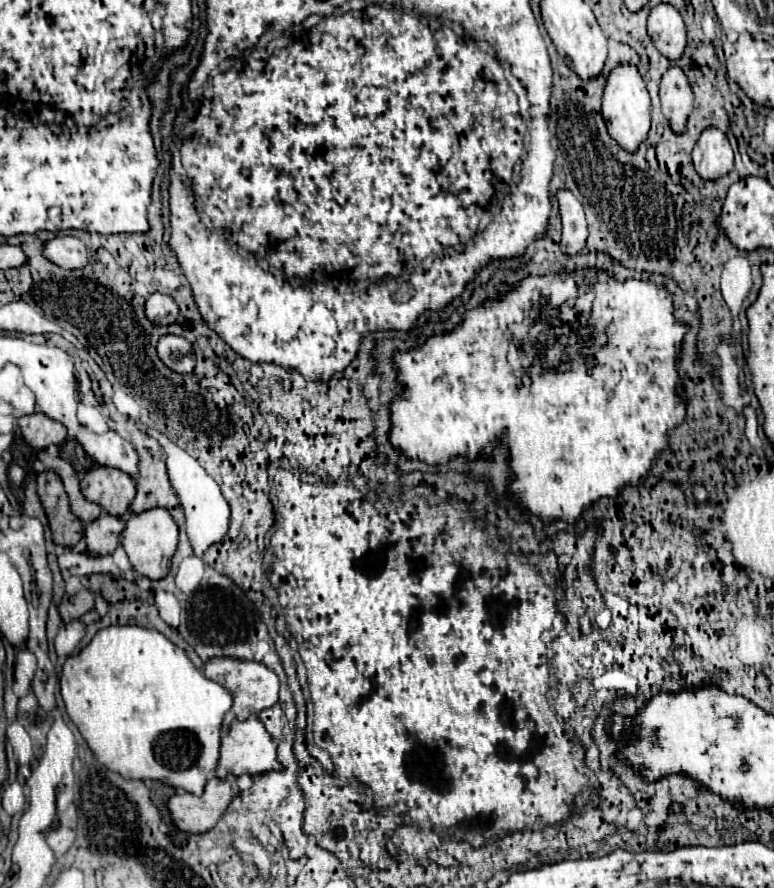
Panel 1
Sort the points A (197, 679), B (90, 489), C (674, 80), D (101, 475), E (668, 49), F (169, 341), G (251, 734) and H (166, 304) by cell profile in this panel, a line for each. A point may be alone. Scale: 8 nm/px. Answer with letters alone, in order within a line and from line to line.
A
B D
C
E
F
G
H

